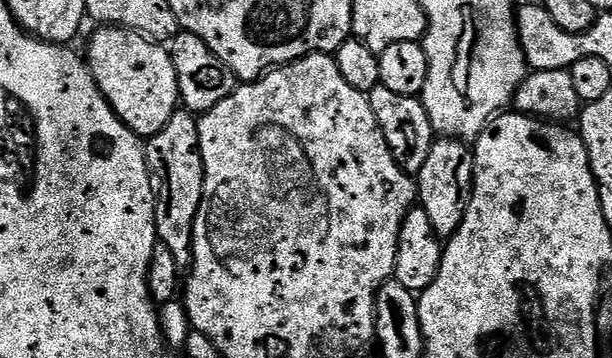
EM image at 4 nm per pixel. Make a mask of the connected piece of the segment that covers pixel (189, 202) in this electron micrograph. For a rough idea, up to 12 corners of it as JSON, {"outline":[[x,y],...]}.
{"outline":[[196,113],[145,144],[155,235],[190,269],[203,193]]}

